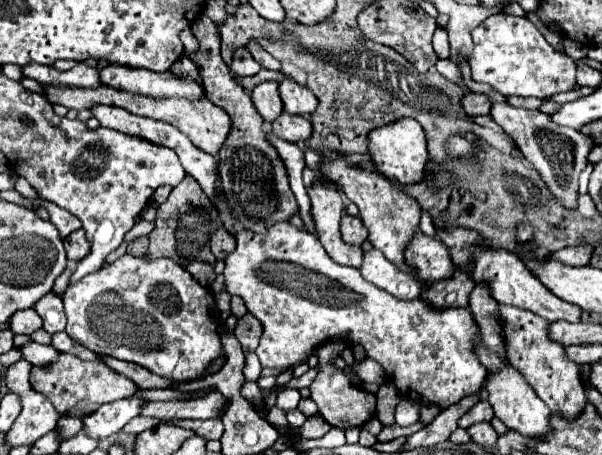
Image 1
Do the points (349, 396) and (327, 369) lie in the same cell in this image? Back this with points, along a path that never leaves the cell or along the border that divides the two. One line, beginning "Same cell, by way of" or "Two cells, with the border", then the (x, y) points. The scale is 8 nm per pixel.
Same cell, by way of (327, 393)

